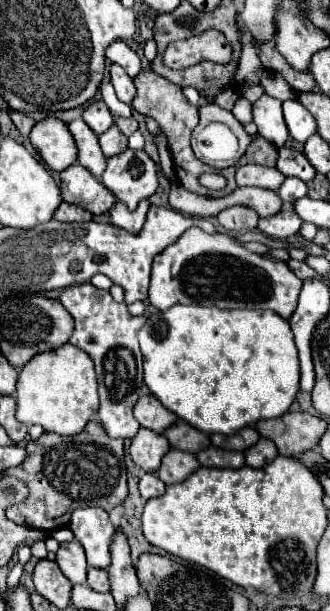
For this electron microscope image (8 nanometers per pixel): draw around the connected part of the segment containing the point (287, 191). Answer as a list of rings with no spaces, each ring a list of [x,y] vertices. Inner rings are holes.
[[[285,177],[283,185],[279,187],[279,197],[285,201],[285,203],[291,203],[299,197],[305,197],[307,195],[307,185],[301,181],[301,179],[295,179],[295,177]]]

